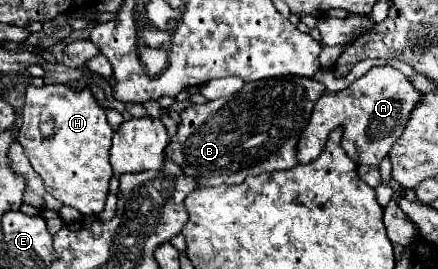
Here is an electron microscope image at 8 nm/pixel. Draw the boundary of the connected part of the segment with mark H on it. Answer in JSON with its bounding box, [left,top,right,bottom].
[19,85,115,215]

